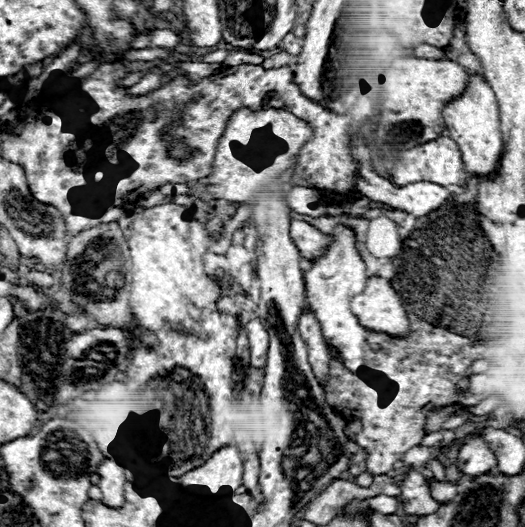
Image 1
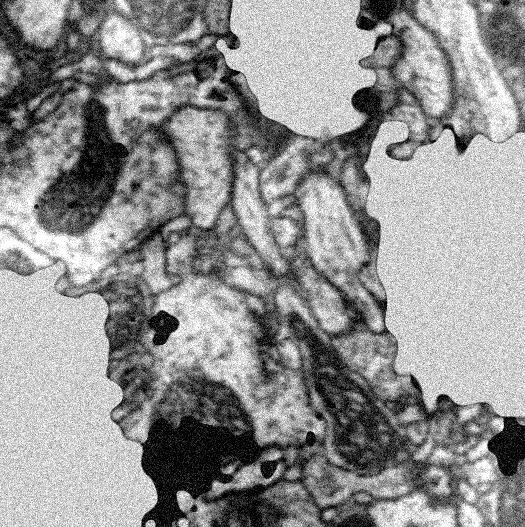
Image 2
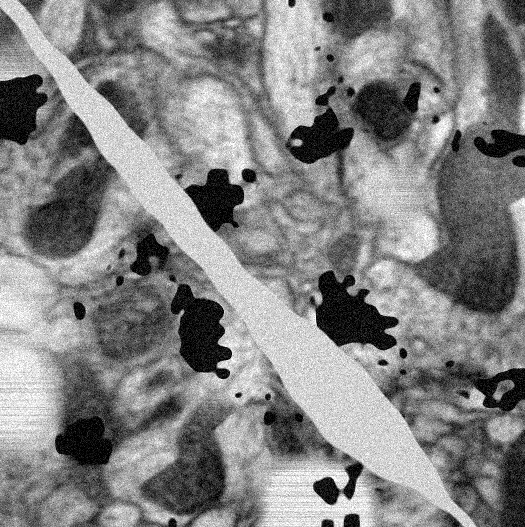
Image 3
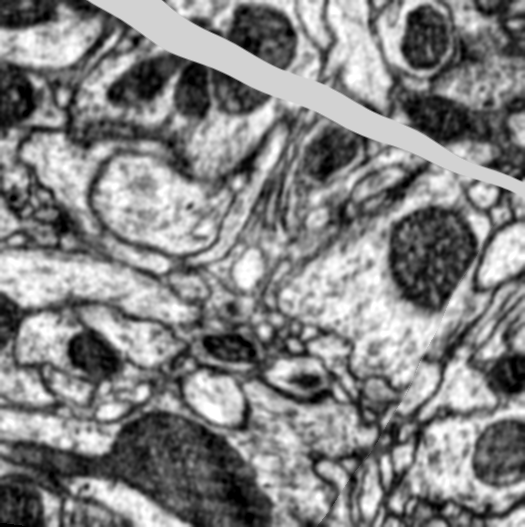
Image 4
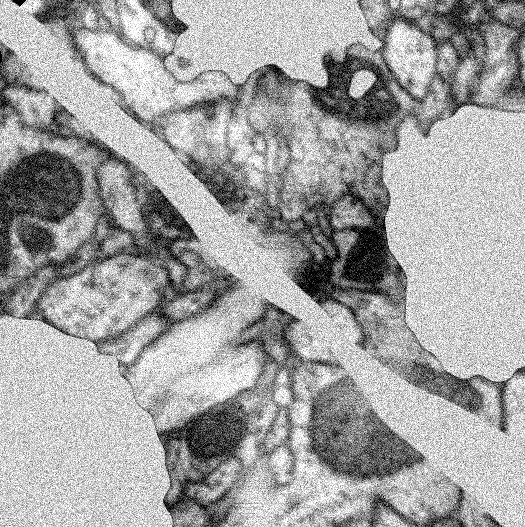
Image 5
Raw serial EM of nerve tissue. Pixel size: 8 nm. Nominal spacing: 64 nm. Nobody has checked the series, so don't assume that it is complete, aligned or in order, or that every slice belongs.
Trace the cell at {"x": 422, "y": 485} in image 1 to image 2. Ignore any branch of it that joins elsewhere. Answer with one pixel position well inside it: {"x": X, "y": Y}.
{"x": 481, "y": 474}

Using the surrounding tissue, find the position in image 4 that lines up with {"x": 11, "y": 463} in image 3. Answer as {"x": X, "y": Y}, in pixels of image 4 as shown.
{"x": 478, "y": 55}

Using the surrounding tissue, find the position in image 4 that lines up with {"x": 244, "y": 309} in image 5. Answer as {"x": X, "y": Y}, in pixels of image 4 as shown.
{"x": 194, "y": 317}

